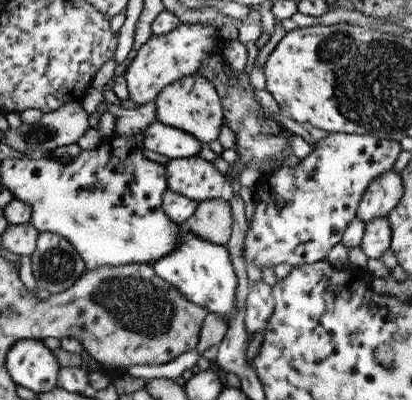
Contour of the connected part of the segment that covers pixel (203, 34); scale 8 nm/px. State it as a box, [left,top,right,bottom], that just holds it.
[123,22,219,106]

